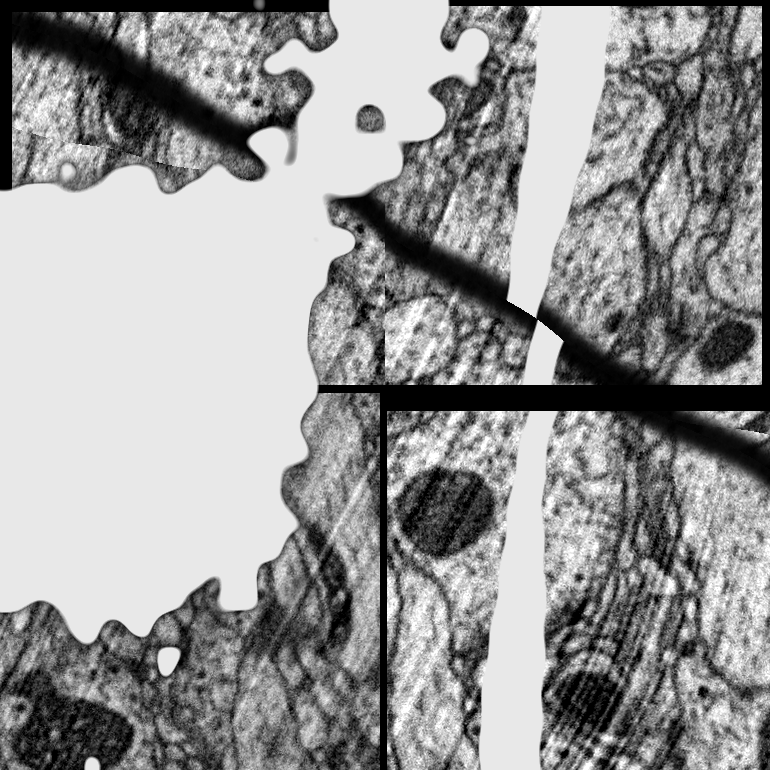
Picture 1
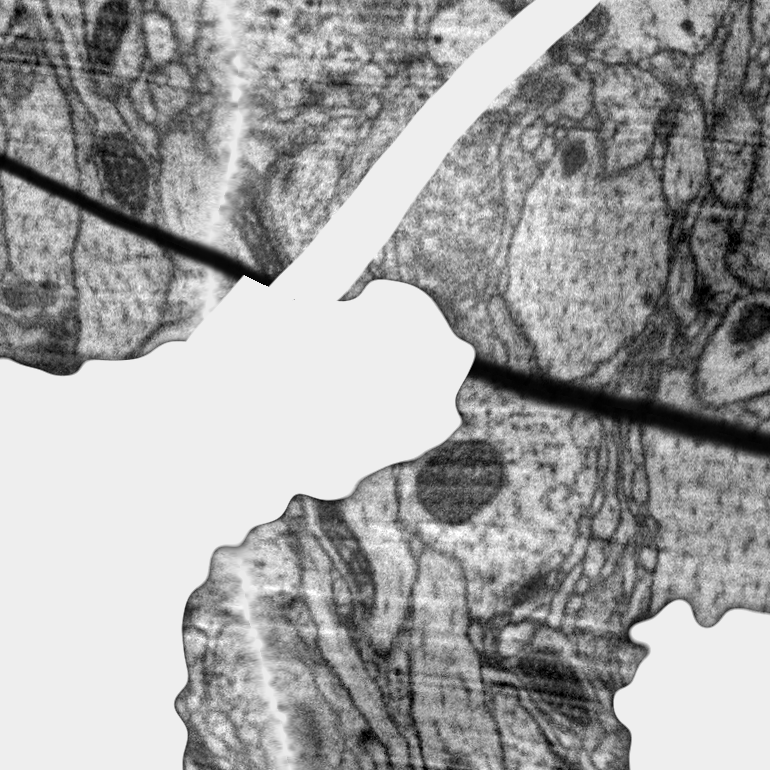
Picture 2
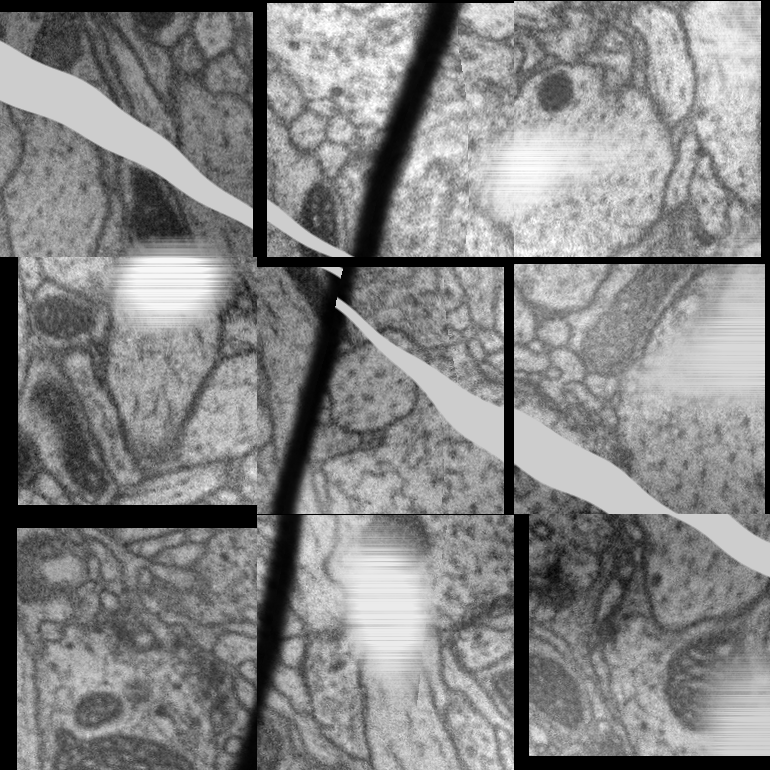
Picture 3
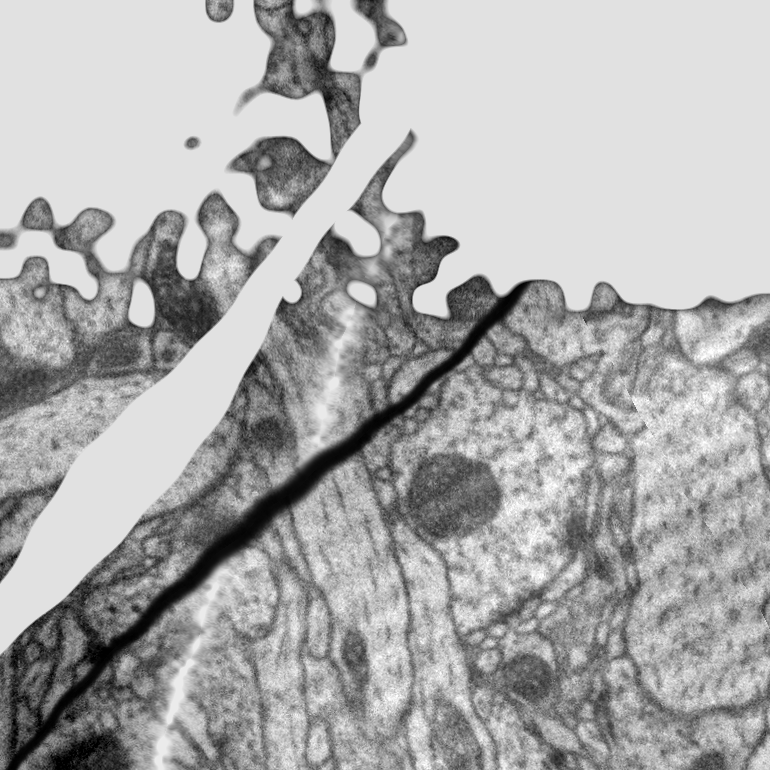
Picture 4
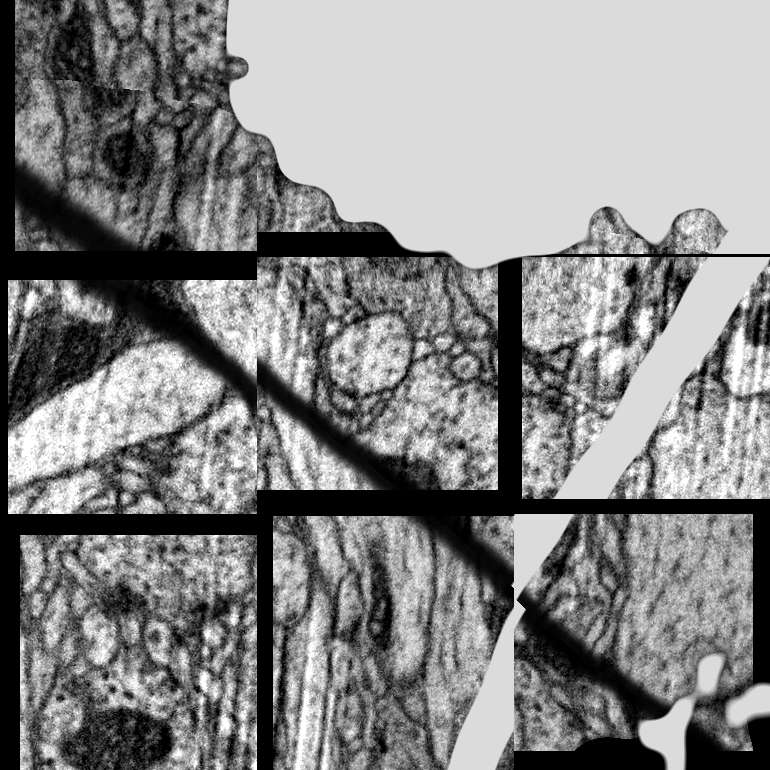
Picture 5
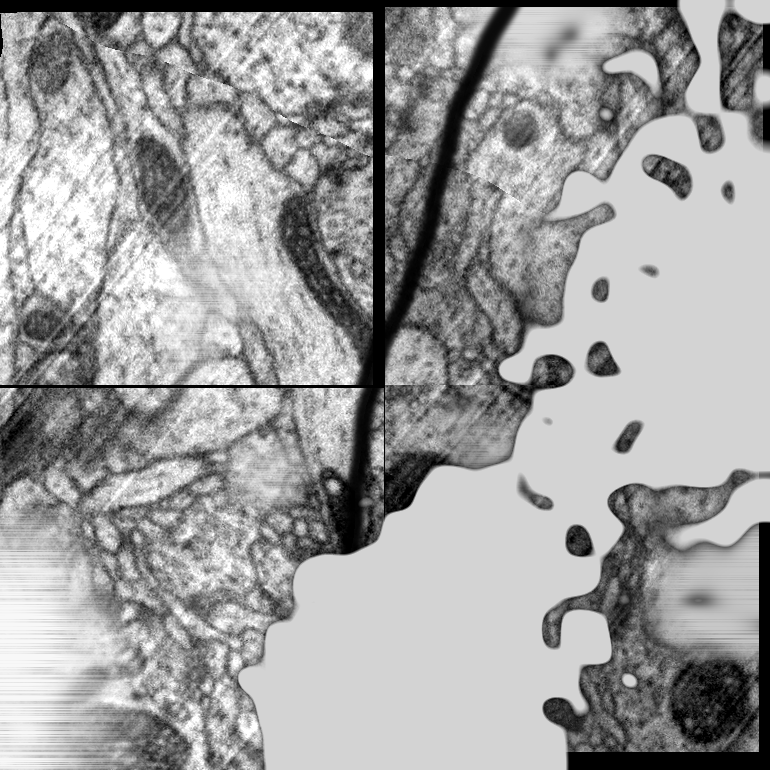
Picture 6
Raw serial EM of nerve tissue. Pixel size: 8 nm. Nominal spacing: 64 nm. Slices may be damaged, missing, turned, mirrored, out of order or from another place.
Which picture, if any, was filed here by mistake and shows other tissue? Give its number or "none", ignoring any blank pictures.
none

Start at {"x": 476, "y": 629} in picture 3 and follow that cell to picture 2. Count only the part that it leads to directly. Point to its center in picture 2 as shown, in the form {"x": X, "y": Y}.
{"x": 513, "y": 636}

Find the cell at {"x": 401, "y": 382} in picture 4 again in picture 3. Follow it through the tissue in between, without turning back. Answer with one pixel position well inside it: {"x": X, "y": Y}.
{"x": 371, "y": 387}

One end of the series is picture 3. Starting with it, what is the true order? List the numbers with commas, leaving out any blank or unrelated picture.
3, 6, 2, 1, 5, 4

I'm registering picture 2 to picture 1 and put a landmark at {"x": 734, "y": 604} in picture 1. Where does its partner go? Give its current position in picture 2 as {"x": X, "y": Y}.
{"x": 680, "y": 589}

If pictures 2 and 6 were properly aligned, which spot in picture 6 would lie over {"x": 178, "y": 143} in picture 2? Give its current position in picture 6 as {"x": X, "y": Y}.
{"x": 212, "y": 142}

